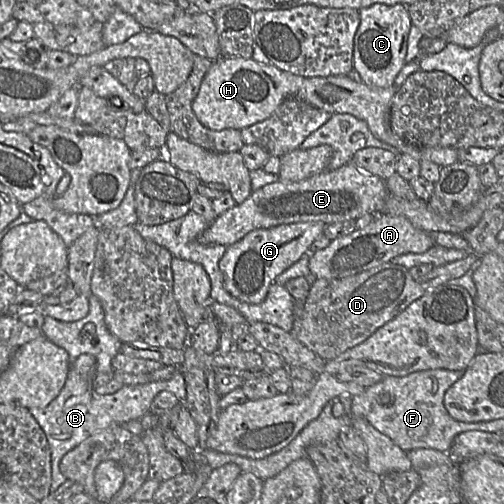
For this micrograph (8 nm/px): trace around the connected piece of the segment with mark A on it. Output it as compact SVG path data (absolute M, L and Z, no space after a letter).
M378 214L375 219L364 228L332 240L326 248L315 252L309 259L309 277L311 279L341 279L353 276L378 267L400 255L423 253L434 245L435 243L432 236L429 233L416 228L406 217L401 215Z

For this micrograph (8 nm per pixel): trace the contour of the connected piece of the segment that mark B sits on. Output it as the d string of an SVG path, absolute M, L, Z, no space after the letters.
M70 367L66 382L58 396L45 408L29 409L49 442L52 464L51 492L66 481L59 469L63 456L92 434L110 426L121 425L133 434L143 435L145 431L139 419L150 411L155 396L163 391L171 392L180 402L183 401L186 397L183 373L179 371L172 378L164 381L143 385L125 385L113 394L100 395L90 391L90 379L88 377L81 376Z

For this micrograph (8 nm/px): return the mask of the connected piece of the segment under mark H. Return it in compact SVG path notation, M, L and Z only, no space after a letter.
M221 56L213 61L206 73L192 103L192 110L198 120L211 130L242 130L267 119L286 98L295 97L329 113L349 113L364 120L375 137L418 161L429 160L441 167L457 162L456 148L420 148L406 142L393 131L389 114L396 91L394 85L386 88L370 86L348 75L302 77L252 58Z

